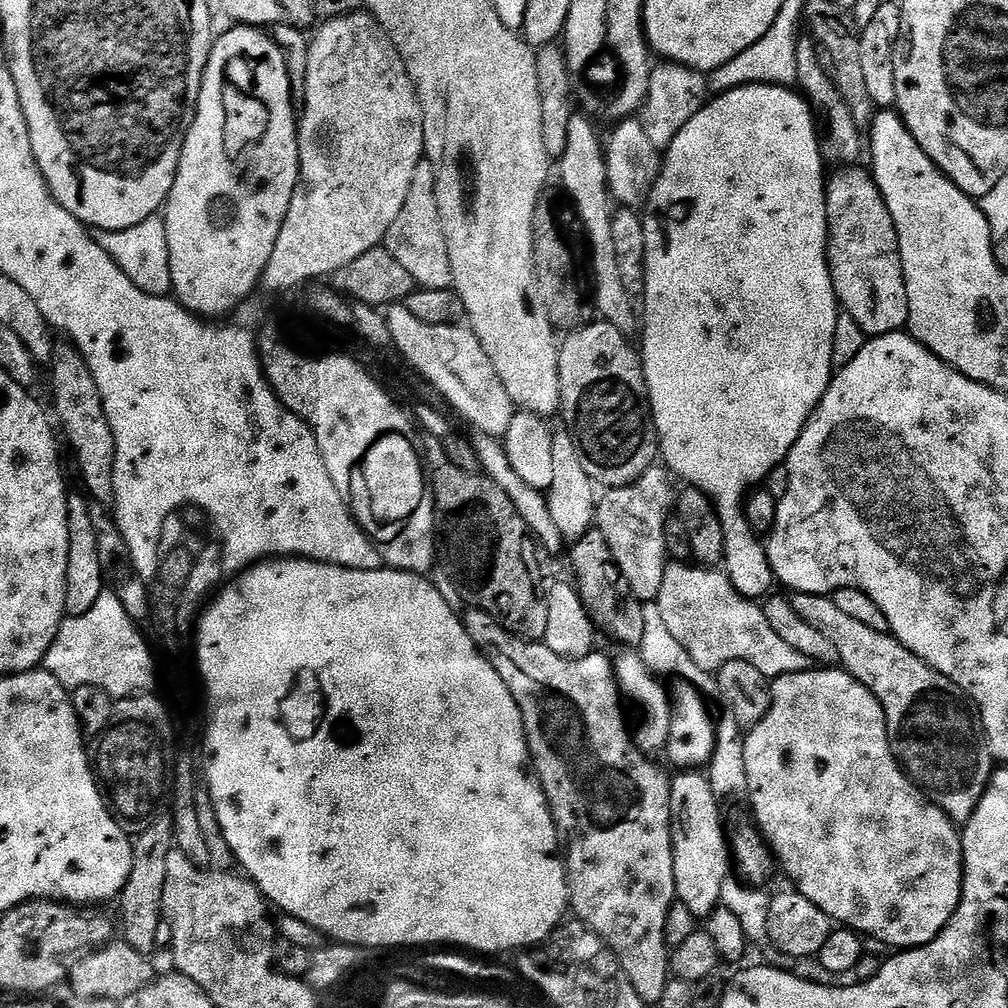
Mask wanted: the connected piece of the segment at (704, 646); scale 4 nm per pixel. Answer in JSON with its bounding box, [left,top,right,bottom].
[655,563,810,678]

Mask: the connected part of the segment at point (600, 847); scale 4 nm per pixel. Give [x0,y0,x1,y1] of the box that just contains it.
[480,632,677,1006]

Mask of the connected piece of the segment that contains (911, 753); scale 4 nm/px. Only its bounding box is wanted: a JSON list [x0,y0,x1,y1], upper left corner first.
[790,592,994,826]

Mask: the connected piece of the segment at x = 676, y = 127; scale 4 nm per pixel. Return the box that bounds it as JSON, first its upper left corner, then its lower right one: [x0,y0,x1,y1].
[638,61,710,151]

